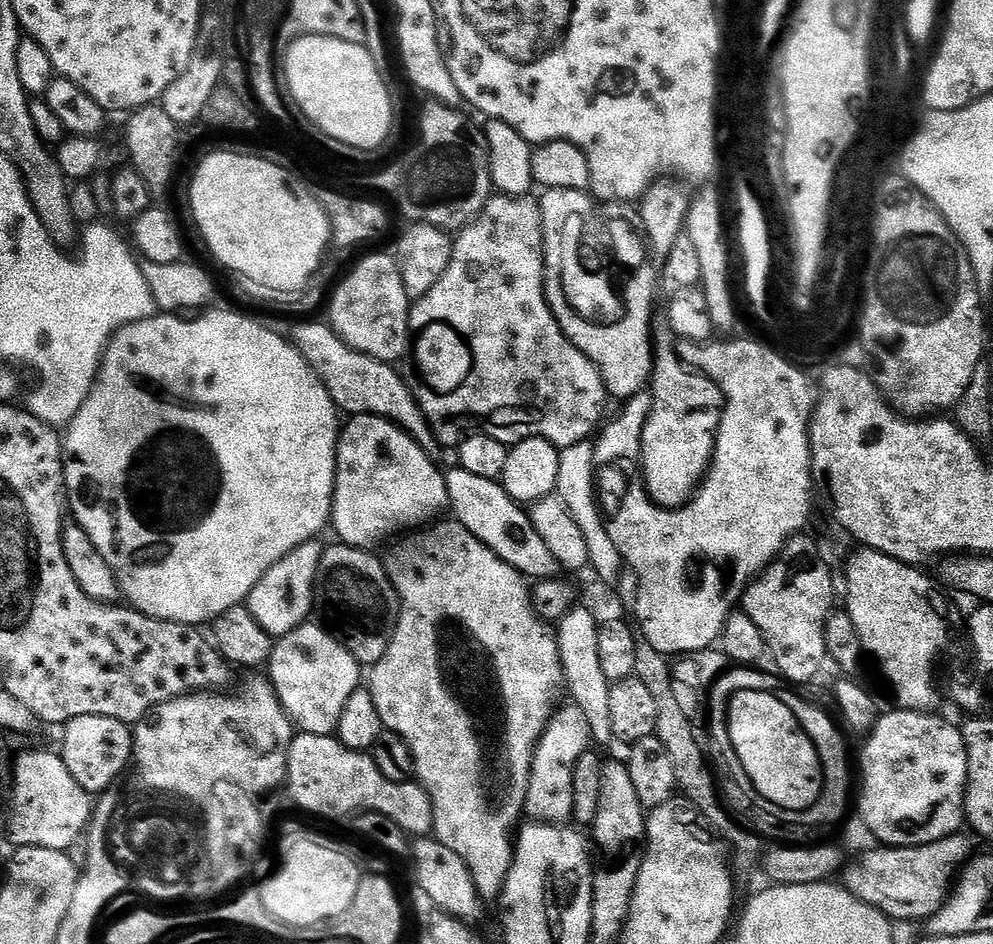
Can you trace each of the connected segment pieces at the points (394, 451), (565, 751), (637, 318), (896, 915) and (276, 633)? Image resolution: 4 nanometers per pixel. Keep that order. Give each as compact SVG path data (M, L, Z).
M353 415L341 427L336 451L336 493L332 496L330 521L340 535L337 536L339 543L376 550L391 536L396 538L431 525L440 516L439 512L448 507L445 473L395 420Z
M545 730L537 740L529 770L529 788L524 799L524 812L541 824L564 826L572 820L574 810L574 766L582 754L589 751L587 731L551 732Z
M550 188L543 193L544 197L539 197L540 217L542 218L542 230L544 231L544 294L548 298L548 305L552 307L552 313L556 316L556 320L560 324L560 329L564 332L564 337L578 350L582 350L582 354L586 354L586 358L590 358L590 362L594 362L594 366L602 374L604 379L604 389L607 390L609 397L618 398L617 401L623 402L629 400L631 396L637 396L638 393L645 391L646 385L652 379L652 365L654 363L654 343L652 344L652 307L656 304L656 296L658 297L658 268L651 259L646 262L646 268L640 270L640 274L628 288L628 310L626 316L618 316L618 318L608 318L608 286L596 284L596 280L590 276L584 276L584 272L578 270L576 264L576 244L578 244L578 236L582 230L582 220L586 220L586 240L588 236L592 236L592 232L598 232L598 222L608 220L608 222L626 222L618 224L618 252L622 256L622 260L626 260L626 256L634 256L636 260L640 258L640 247L644 244L638 242L646 242L646 238L636 238L634 229L637 228L638 216L635 211L632 212L631 207L625 206L620 202L601 202L595 196L587 191L578 189L556 189Z
M964 835L947 836L926 846L909 848L876 846L873 852L866 853L861 860L852 866L850 864L843 871L843 887L847 888L850 894L854 894L854 898L874 906L893 922L899 920L926 922L947 903L962 869L973 859L973 837Z
M313 542L298 546L282 562L278 562L260 579L258 586L248 596L246 607L250 614L274 638L290 634L295 628L299 628L313 615L312 591L316 585L316 571L320 565L321 545Z

